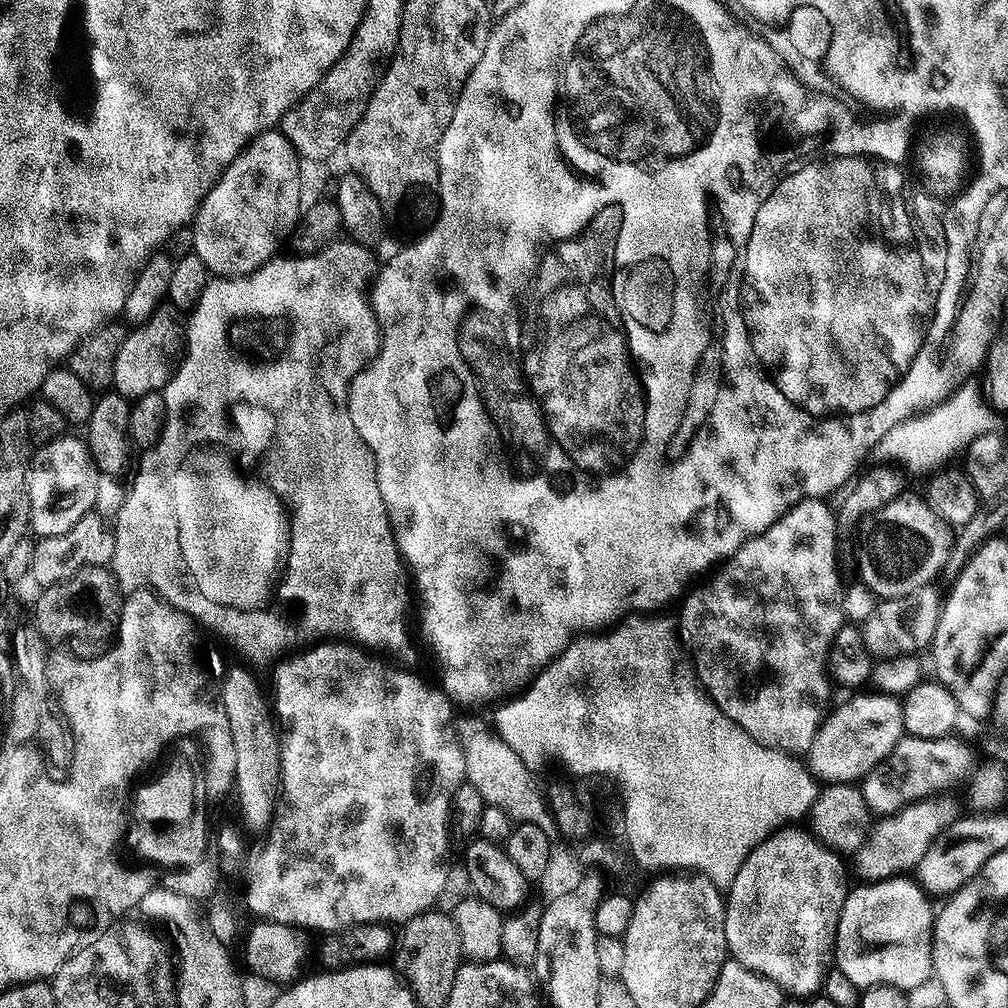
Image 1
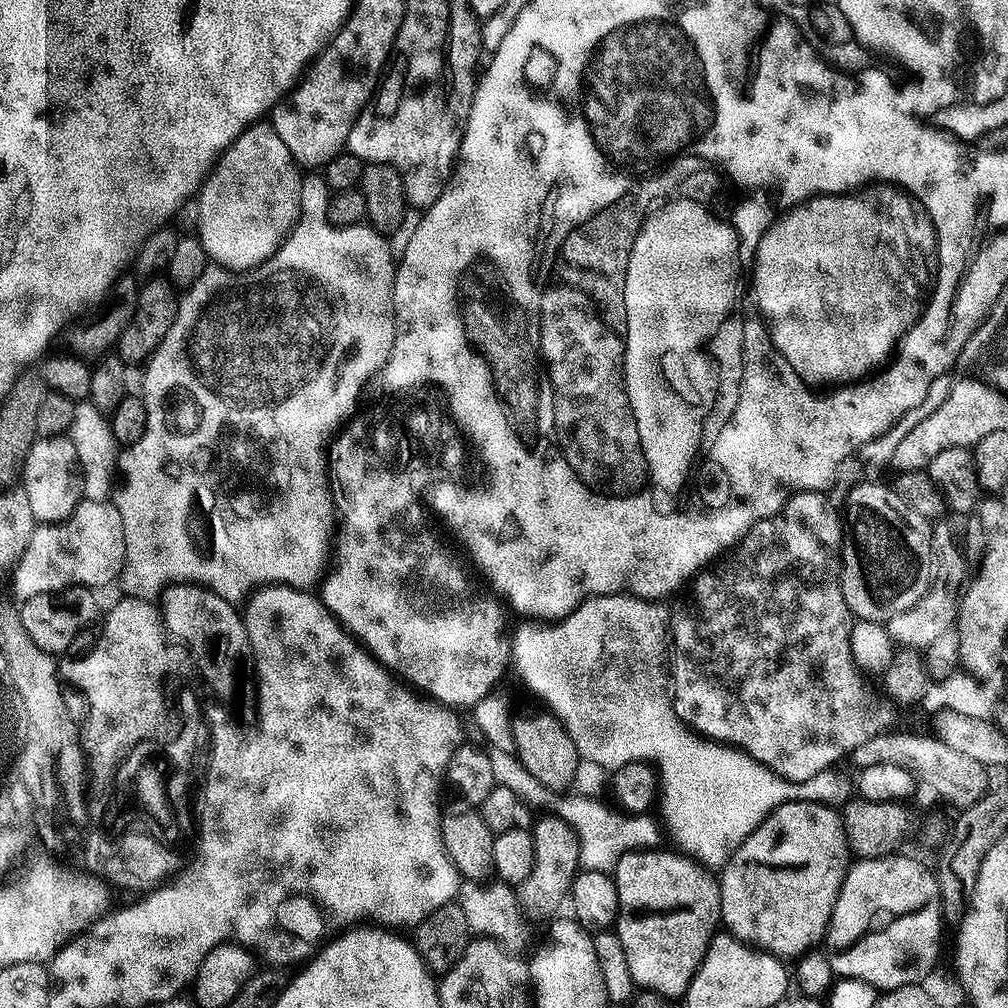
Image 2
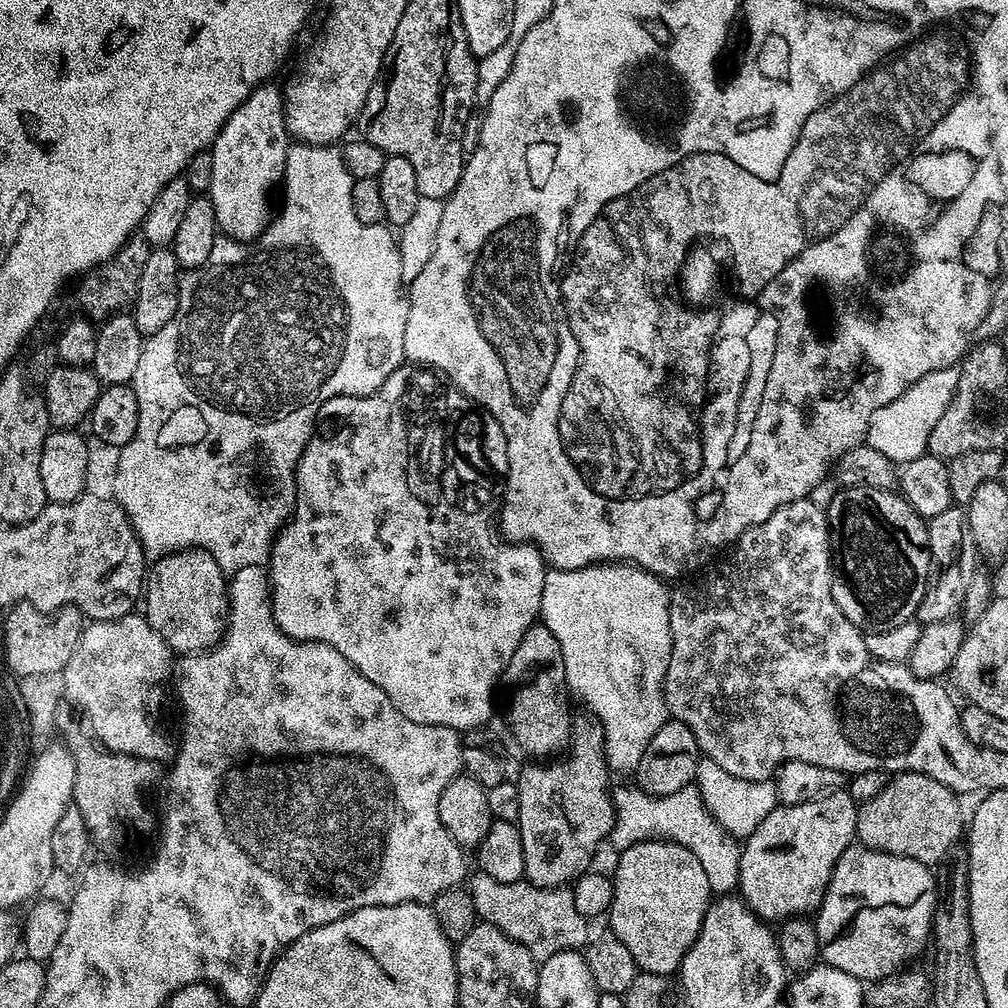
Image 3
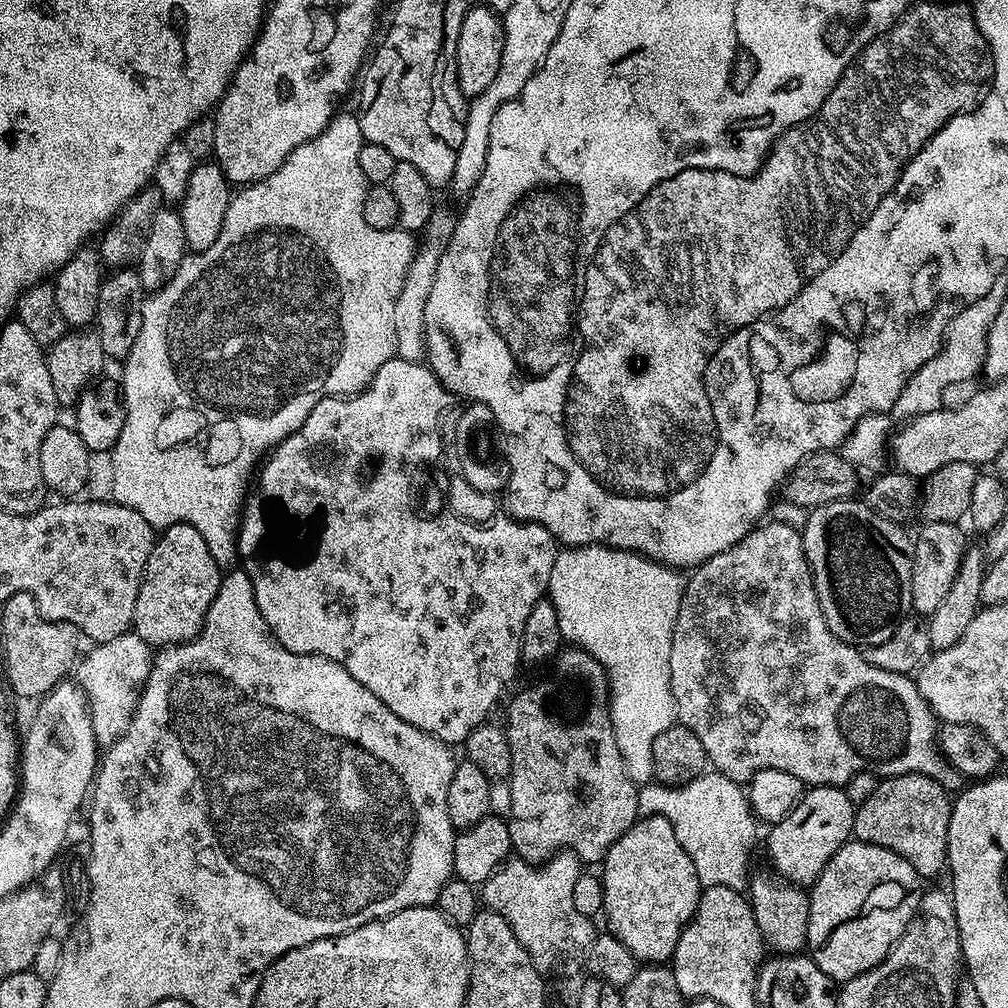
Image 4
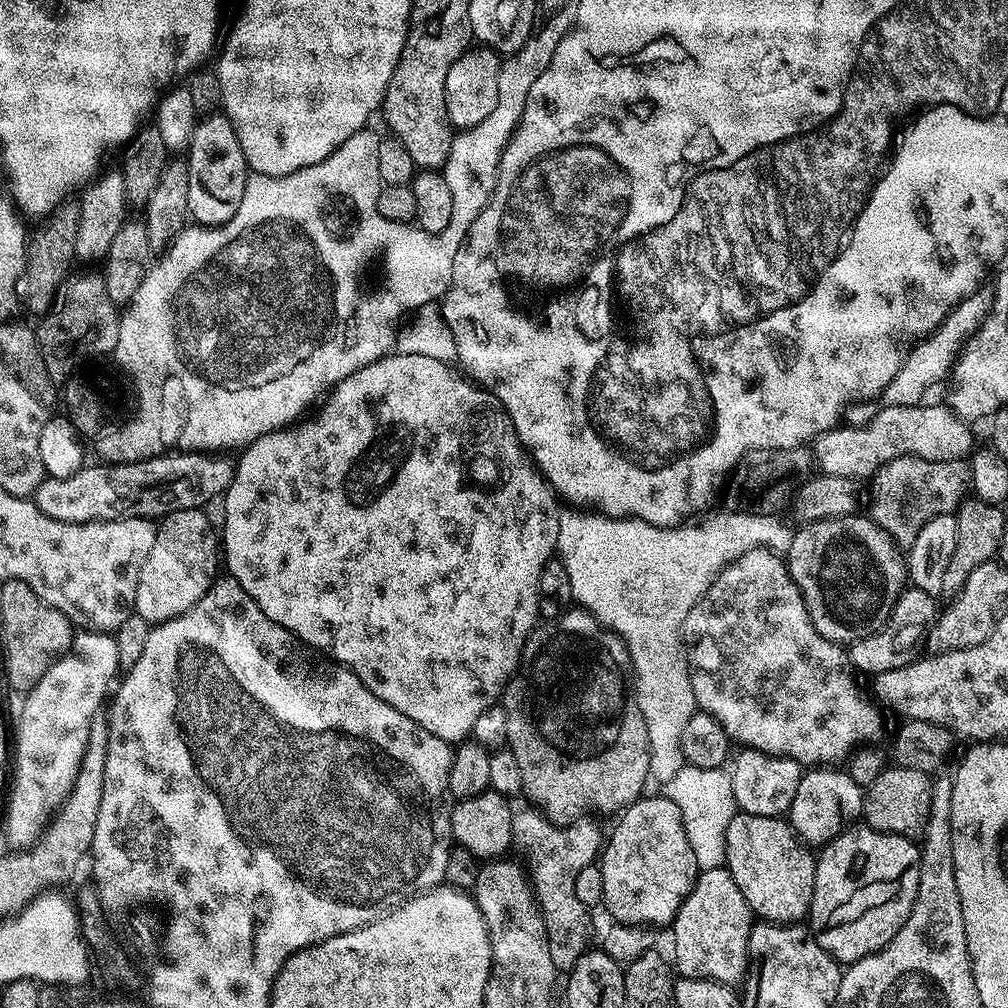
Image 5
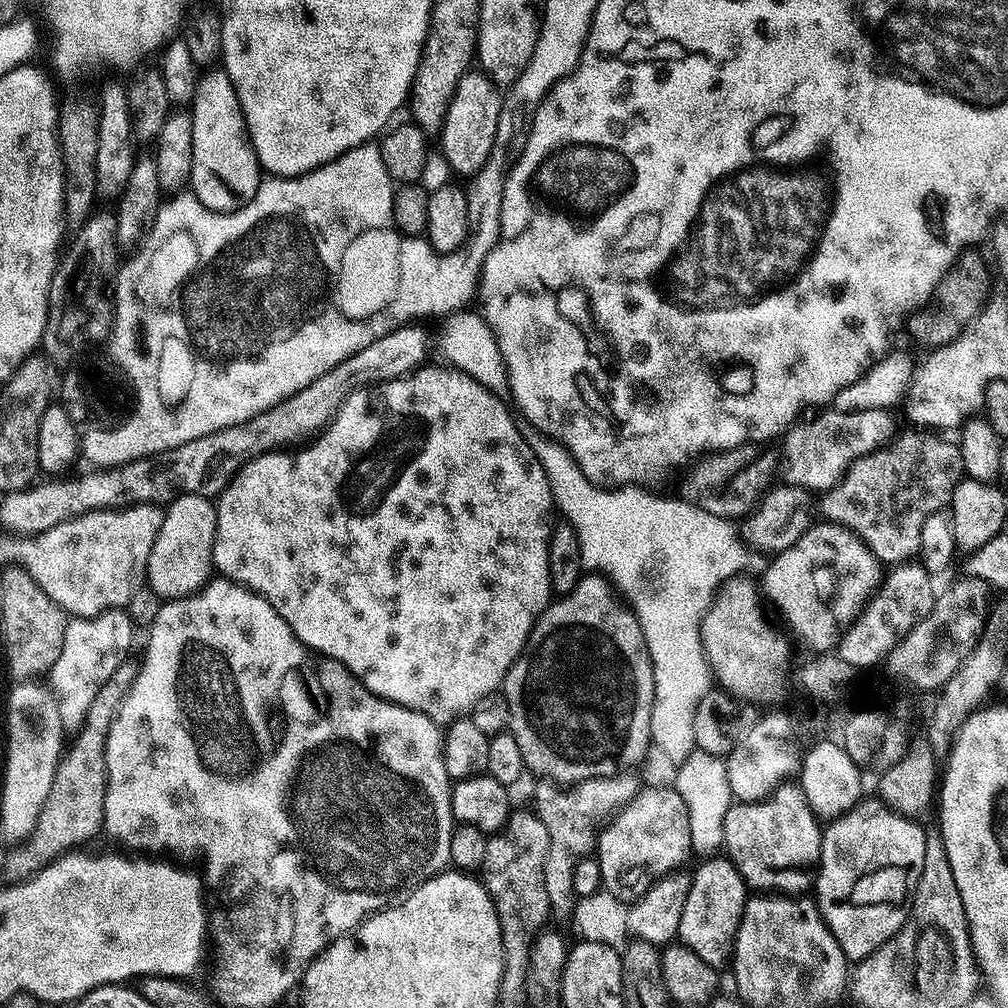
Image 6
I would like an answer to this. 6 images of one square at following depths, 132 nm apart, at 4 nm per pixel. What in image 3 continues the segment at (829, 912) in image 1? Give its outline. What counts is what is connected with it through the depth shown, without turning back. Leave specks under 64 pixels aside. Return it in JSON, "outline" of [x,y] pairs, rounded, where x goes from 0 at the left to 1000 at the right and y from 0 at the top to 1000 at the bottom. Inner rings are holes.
{"outline":[[[830,784],[792,799],[772,800],[760,808],[734,843],[732,888],[743,903],[759,915],[809,906],[831,851],[849,833],[850,801],[841,785]]]}

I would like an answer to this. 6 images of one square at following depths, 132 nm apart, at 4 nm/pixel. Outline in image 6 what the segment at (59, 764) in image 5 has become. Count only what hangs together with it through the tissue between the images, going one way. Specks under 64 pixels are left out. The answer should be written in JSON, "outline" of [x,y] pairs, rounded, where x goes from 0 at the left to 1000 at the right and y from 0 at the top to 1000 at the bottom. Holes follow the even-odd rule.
{"outline":[[[123,605],[68,614],[65,633],[62,637],[62,649],[58,649],[58,657],[54,657],[46,672],[50,686],[56,691],[64,727],[74,728],[79,725],[79,721],[83,719],[85,704],[89,704],[89,696],[93,696],[93,688],[97,688],[97,685],[105,681],[105,673],[109,673],[109,669],[117,665],[119,658],[128,654],[131,626],[133,620]]]}

